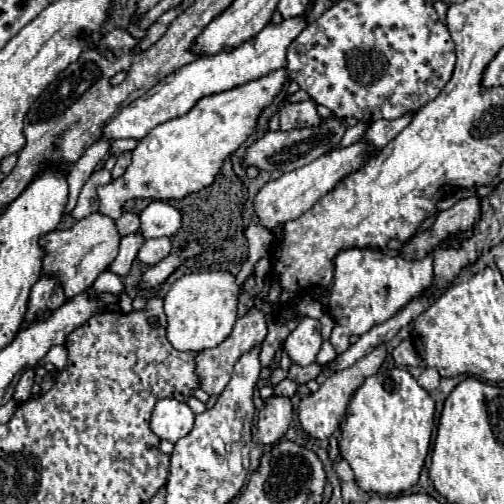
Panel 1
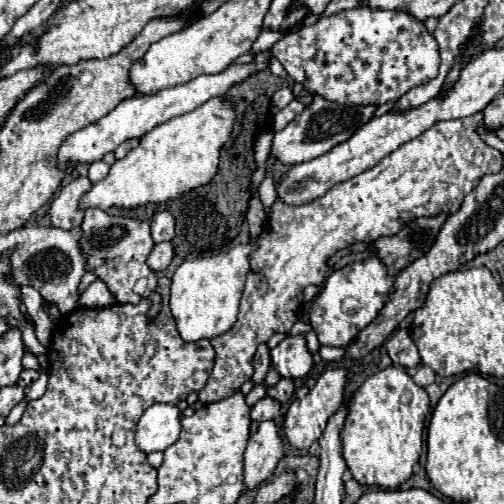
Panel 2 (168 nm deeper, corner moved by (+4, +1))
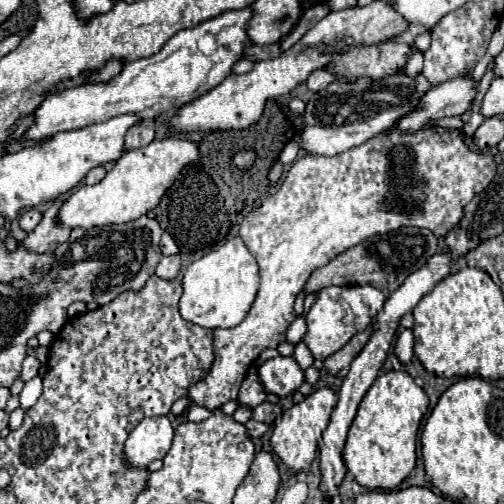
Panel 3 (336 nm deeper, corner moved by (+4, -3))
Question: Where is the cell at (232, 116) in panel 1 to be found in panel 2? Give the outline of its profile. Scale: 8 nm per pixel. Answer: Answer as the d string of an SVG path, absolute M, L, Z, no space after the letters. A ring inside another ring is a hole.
M214 97L194 111L154 127L140 139L138 147L110 167L110 173L102 181L94 183L92 189L82 195L80 209L98 207L106 211L110 207L130 209L148 203L164 203L210 183L218 171L220 147L232 133L234 117L234 105L226 99Z

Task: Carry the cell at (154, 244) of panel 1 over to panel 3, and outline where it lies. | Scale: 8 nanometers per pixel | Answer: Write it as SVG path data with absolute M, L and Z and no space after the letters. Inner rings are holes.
M166 255L160 259L156 267L156 275L160 279L174 279L180 271L180 257L178 255Z

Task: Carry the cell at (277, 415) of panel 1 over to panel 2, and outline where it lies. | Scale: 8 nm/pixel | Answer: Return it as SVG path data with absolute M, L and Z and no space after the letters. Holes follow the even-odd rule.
M274 421L260 423L258 431L250 435L244 455L244 485L254 491L260 487L276 469L284 455L282 439Z

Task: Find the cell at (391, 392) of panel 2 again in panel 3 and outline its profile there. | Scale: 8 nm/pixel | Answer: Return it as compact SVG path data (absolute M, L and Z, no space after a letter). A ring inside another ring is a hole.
M388 371L372 383L358 405L342 453L348 471L362 487L396 489L412 473L416 465L416 435L426 409L428 395L406 371Z

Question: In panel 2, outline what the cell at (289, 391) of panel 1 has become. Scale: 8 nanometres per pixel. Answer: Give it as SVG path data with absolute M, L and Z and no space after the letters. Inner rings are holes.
M264 397L264 399L260 399L260 401L252 407L250 417L252 417L252 421L262 423L262 421L274 419L278 413L280 413L280 403L276 403L276 401L270 399L270 397Z

